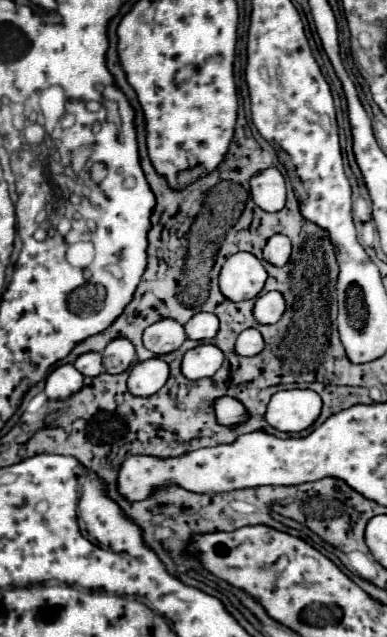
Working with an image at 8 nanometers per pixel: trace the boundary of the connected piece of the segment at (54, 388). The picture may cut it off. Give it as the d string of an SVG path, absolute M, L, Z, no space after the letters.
M64 364L46 378L44 392L48 400L66 400L82 390L82 382L84 376L78 370L74 370L72 364Z

